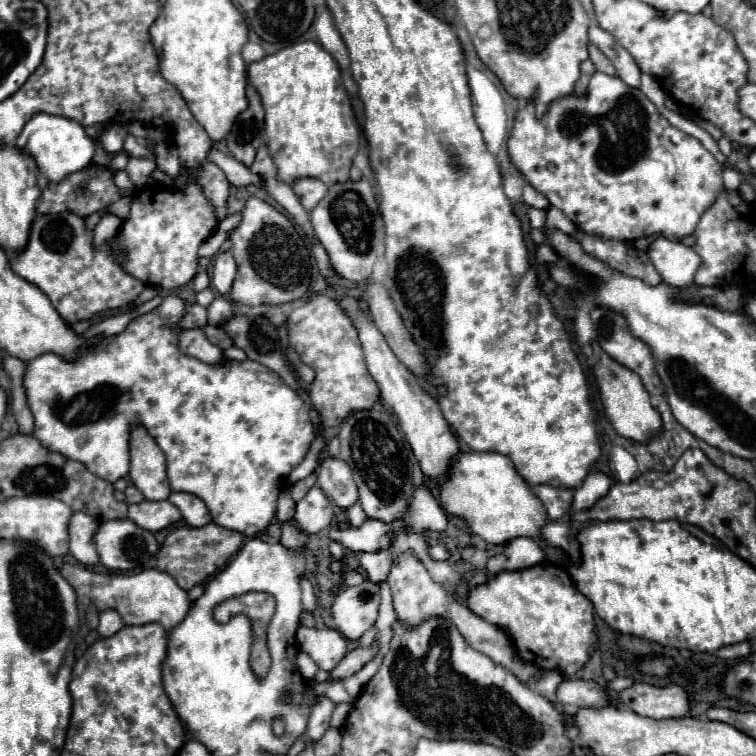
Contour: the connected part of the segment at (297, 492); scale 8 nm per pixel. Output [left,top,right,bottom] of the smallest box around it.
[290,475,316,501]

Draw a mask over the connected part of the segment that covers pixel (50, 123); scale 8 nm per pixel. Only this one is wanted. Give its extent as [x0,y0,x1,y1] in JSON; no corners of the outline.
[16,113,96,183]

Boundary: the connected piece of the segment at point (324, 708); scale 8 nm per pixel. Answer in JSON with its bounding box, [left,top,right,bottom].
[306,697,336,743]

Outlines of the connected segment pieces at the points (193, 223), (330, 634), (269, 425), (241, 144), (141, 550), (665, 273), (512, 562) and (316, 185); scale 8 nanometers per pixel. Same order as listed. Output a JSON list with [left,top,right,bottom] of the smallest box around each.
[[116,183,218,289],[296,627,348,671],[24,295,316,537],[226,85,264,167],[96,519,156,571],[648,237,702,287],[486,537,544,577],[292,179,328,211]]

